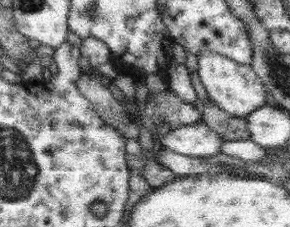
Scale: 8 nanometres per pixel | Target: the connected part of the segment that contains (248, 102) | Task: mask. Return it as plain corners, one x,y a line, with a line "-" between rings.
207,52
197,56
196,74
205,88
207,98
223,112
233,117
245,118
253,110
269,101
261,80
251,70
250,65
240,65
217,53

